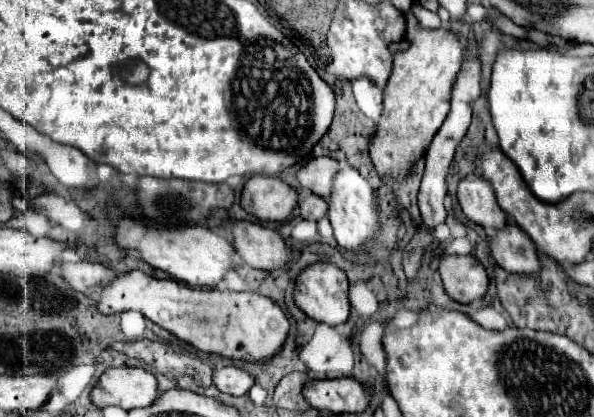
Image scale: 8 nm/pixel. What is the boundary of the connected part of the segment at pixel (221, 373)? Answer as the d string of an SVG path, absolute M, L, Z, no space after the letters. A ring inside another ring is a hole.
M222 367L214 371L214 385L222 393L230 395L246 395L254 385L254 377L238 367Z

